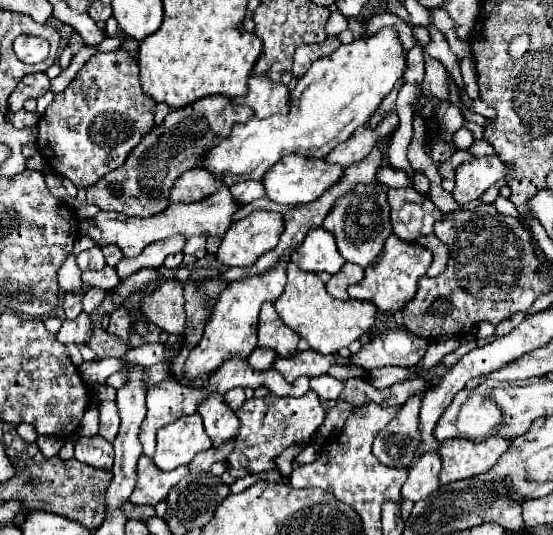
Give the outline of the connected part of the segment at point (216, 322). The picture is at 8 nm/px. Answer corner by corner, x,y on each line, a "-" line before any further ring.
286,252
276,268
268,270
262,276
248,276
244,280
230,282
228,288
220,294
216,308
204,328
204,334
200,338
200,344
196,344
190,350
190,356
184,364
182,376
186,380
196,380
202,376
208,376
216,372
226,360
230,358
248,358
250,352
258,346
256,344
256,328
258,328
258,312
264,302
276,302
278,296
284,292
286,284
286,264
290,260
292,252

